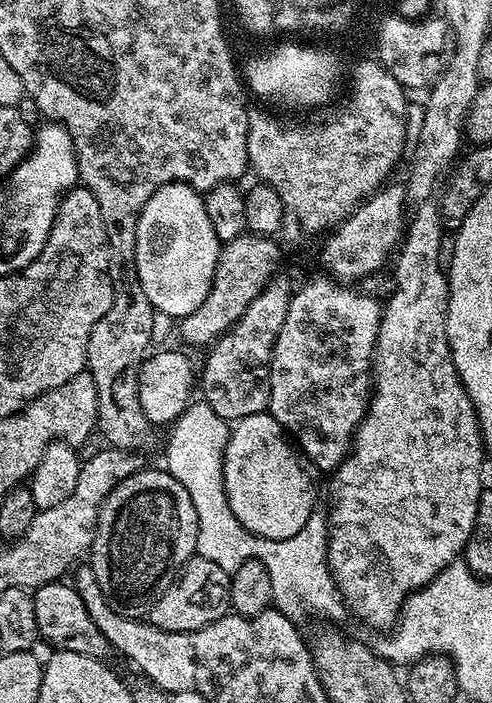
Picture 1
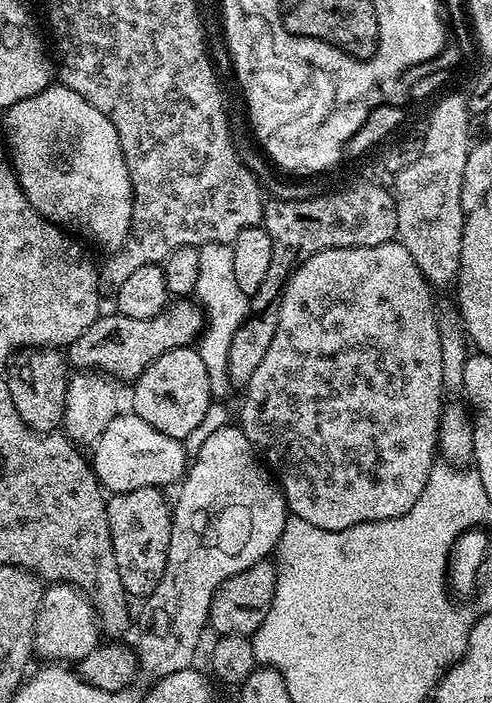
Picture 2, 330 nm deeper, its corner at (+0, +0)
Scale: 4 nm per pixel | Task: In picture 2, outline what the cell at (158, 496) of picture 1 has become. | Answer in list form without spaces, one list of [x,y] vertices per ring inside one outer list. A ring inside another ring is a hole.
[[[146,487],[129,492],[118,492],[107,497],[110,542],[114,542],[114,559],[118,561],[118,575],[122,578],[124,591],[132,598],[149,596],[154,586],[162,582],[162,574],[166,574],[172,529],[172,508],[169,497],[167,500],[163,494],[159,487]]]

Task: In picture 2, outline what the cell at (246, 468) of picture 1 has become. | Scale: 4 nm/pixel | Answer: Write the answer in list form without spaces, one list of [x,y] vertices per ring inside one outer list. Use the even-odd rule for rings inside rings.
[[[225,426],[214,430],[214,434],[210,434],[210,438],[206,438],[206,442],[202,442],[200,449],[194,453],[194,459],[187,465],[187,471],[182,477],[180,486],[180,493],[177,494],[176,500],[174,496],[174,507],[172,508],[172,529],[170,530],[170,550],[168,551],[166,574],[162,574],[162,582],[158,582],[158,586],[154,586],[152,593],[143,597],[141,604],[144,605],[140,608],[140,633],[136,636],[136,644],[134,643],[139,671],[143,675],[145,672],[146,675],[152,676],[151,678],[159,678],[166,674],[178,674],[178,670],[186,670],[197,663],[195,660],[196,651],[200,648],[200,635],[203,634],[204,628],[206,632],[210,602],[214,598],[218,586],[222,582],[226,582],[226,578],[254,566],[258,561],[268,560],[275,553],[276,545],[280,543],[282,530],[286,526],[290,515],[288,502],[284,499],[284,491],[280,489],[275,475],[266,467],[265,461],[258,455],[257,449],[253,448],[251,442],[246,438],[246,434],[239,426]]]

